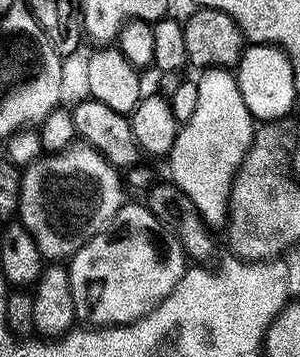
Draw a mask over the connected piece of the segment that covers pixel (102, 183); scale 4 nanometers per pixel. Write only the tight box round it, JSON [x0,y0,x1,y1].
[19,144,127,259]

